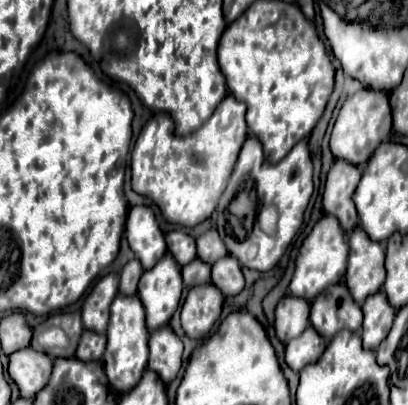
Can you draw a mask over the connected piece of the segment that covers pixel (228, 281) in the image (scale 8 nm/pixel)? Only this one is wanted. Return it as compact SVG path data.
M226 255L226 257L218 259L212 265L212 283L226 297L240 293L244 289L244 275L242 275L240 263L232 255Z

